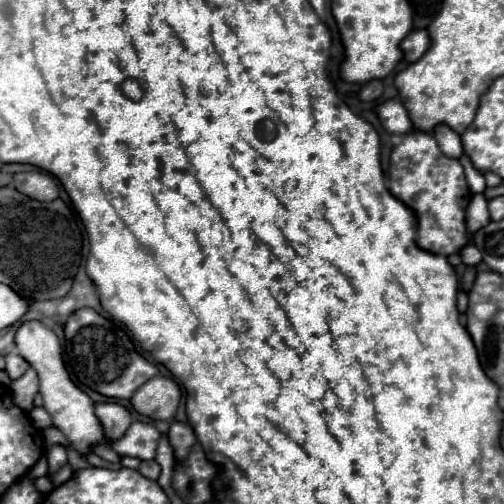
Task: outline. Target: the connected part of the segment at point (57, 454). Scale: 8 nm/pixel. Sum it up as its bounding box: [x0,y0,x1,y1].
[47,445,67,473]

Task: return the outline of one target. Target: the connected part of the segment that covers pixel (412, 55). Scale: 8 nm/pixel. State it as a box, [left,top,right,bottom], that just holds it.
[401,29,431,63]

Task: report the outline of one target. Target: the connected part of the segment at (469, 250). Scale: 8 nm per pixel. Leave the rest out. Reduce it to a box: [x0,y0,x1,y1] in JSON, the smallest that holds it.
[461,245,483,265]

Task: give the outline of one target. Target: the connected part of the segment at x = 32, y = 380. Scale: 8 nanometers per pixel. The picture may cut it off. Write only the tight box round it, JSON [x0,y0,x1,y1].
[11,367,39,411]

